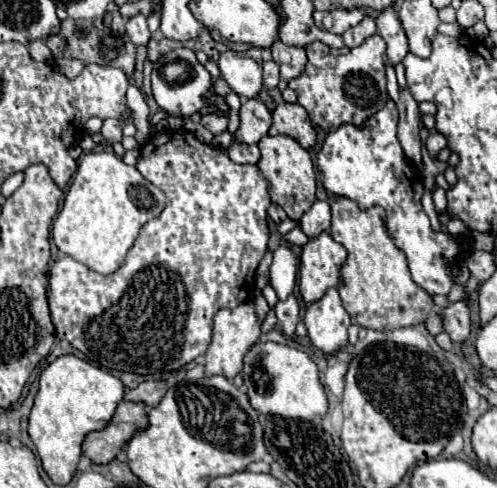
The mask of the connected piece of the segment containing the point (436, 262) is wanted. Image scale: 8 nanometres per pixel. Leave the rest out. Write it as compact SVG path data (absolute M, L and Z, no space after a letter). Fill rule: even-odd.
M387 100L363 126L343 124L335 132L329 132L317 154L317 164L327 194L347 194L361 210L383 206L387 212L387 230L395 244L407 254L413 280L429 294L449 294L453 286L451 266L465 252L465 240L431 228L421 204L424 186L419 170L405 158L397 140L397 108L393 100Z

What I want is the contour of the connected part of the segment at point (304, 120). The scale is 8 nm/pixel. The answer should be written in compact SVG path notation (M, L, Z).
M281 102L273 112L273 126L269 130L271 136L291 136L303 148L311 148L317 142L317 132L311 124L307 110L301 104L287 104Z

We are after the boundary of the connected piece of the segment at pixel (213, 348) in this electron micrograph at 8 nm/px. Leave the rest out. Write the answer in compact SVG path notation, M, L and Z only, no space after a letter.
M243 302L233 310L219 310L215 314L215 328L213 328L213 340L205 354L205 374L215 376L221 374L227 380L233 380L243 370L243 356L251 350L251 344L255 344L261 336L261 322L255 312L253 302Z

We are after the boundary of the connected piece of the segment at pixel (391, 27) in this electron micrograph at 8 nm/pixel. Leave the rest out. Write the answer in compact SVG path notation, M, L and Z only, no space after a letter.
M395 8L381 10L379 16L375 18L375 22L377 22L381 38L387 44L387 60L393 66L399 64L405 58L405 54L409 52L409 46L407 46L407 36L405 36L405 30L401 26L401 20L399 20Z

